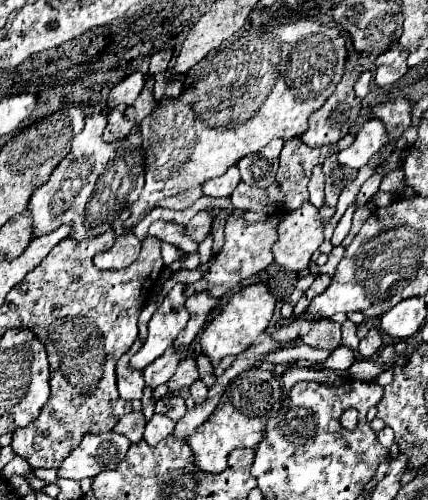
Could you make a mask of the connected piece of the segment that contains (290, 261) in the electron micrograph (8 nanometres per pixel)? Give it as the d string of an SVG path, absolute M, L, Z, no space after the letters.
M305 201L299 209L285 213L279 223L279 239L273 245L275 263L289 271L303 271L321 243L323 223L319 209Z

